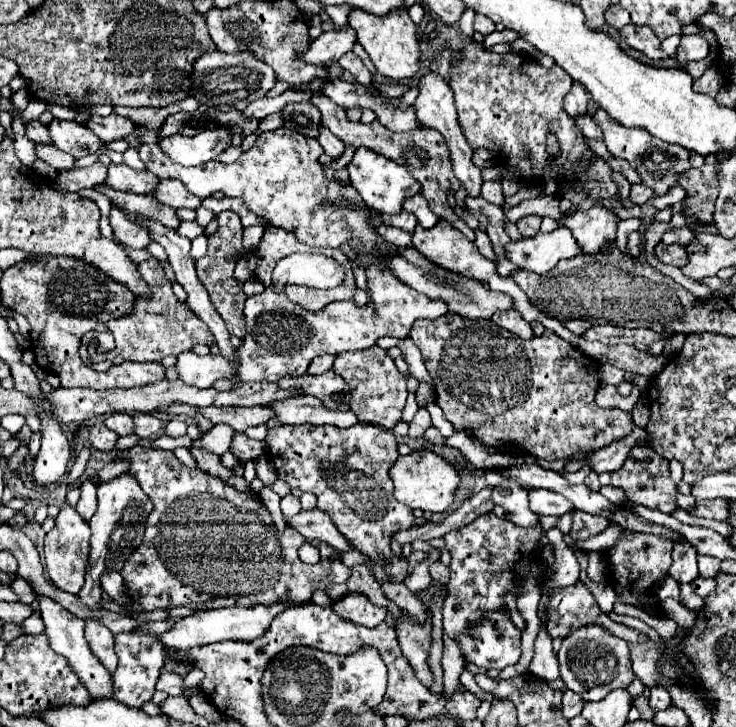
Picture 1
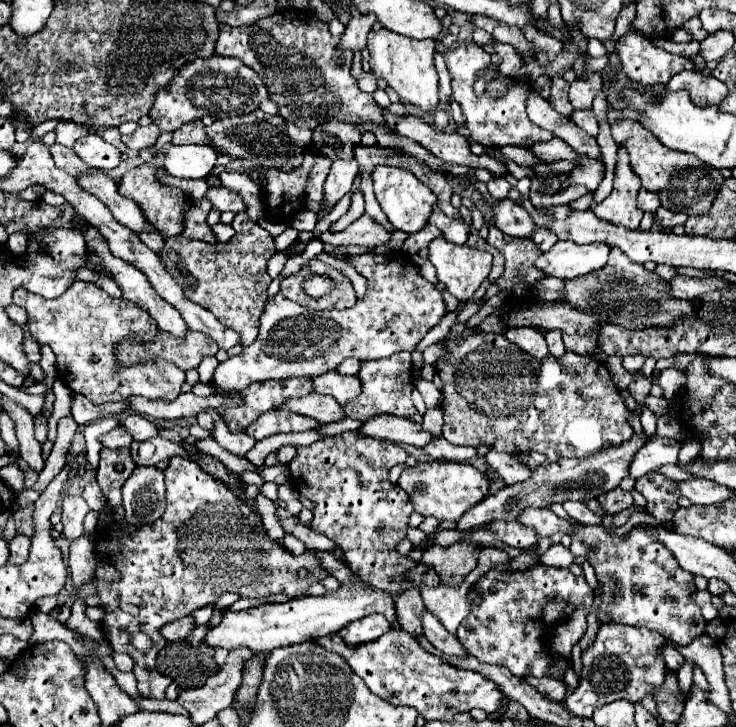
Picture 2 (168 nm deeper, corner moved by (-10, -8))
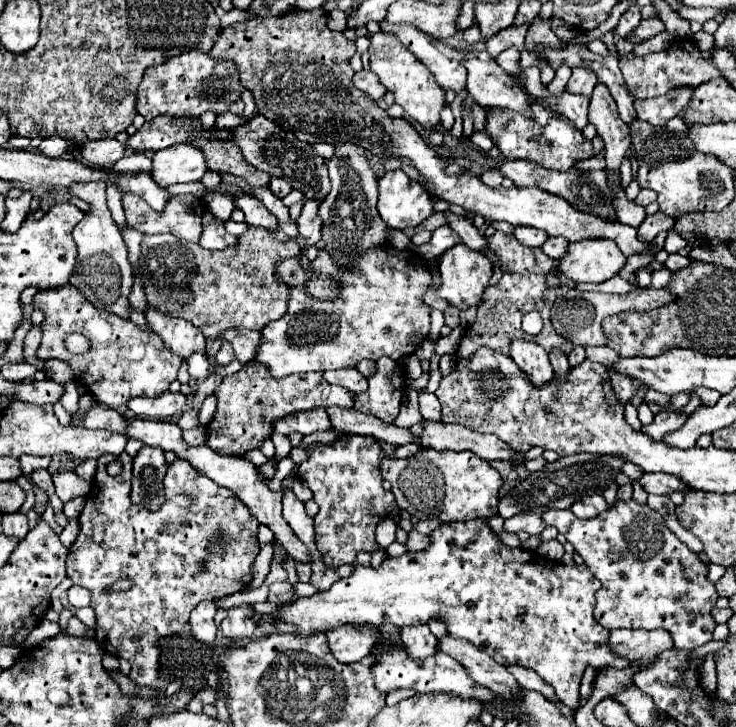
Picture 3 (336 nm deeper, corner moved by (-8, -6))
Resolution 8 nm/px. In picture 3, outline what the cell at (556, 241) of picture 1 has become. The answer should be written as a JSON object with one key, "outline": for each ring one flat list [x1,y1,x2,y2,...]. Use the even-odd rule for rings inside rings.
{"outline":[[582,240,570,244,560,262,560,272,574,282,604,282,616,276,626,256,610,240]]}

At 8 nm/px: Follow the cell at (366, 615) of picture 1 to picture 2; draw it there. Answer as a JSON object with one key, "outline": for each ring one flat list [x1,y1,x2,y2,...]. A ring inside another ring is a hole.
{"outline":[[372,614,372,616,364,616,364,620,354,620,352,624,346,624,338,634,348,646,358,646,358,644,380,638,390,628,392,626,388,624,388,620,384,620,384,616]]}

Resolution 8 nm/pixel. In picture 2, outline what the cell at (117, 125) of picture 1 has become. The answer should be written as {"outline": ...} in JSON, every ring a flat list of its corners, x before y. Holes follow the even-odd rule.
{"outline":[[150,124,150,126,138,126,138,130,130,136,122,136,122,142,130,148,130,150,142,150,148,148,156,142,158,138,158,126]]}

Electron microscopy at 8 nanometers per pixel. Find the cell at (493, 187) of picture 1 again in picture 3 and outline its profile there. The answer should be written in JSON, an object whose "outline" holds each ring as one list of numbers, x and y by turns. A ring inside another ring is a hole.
{"outline":[[486,170,480,174,480,180,490,188,498,188,502,184,502,174,498,174,498,170]]}

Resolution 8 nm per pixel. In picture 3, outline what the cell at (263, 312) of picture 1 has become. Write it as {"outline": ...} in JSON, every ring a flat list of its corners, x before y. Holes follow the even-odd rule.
{"outline":[[390,244,372,248,364,254,364,258,358,262,358,268,354,272,338,270,332,258,320,250,317,258,312,261,312,273,322,278,338,278,342,282,342,294,334,300,324,298,310,298,310,294,304,292,306,282,312,278,310,272,302,270,298,264,298,258,288,258,280,262,278,266,278,280,282,278,290,286,290,304,288,312,276,320,270,322,262,330,262,344,256,354,256,360,266,364,270,374,274,378,282,378,296,372,312,372,312,370,336,370,336,368,354,368,360,360,378,360,382,356,400,360,402,356,408,356,416,350,416,346,422,344,422,340,428,336,430,330,430,308,422,302,424,292,428,290,432,276,428,270,428,264,422,256,410,250,398,250]]}

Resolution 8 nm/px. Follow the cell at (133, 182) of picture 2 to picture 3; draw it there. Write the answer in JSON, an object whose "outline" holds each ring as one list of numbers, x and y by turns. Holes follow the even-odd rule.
{"outline":[[124,194,122,196,122,204,124,204,124,214,126,214,126,222,130,228,142,232,142,234,164,234,170,232,176,238,182,238,186,242,198,242,200,234,202,234,202,214,204,214,204,204,200,198,196,196,174,196,164,212,154,212,150,210,150,206,146,202,142,202,142,198,134,196,134,194]]}

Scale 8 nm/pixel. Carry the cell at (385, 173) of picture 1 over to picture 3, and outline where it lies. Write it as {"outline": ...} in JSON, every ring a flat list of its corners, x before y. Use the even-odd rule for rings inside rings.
{"outline":[[402,170,386,172,378,188,378,212,390,228,414,228,432,214,432,198,426,188,410,180]]}

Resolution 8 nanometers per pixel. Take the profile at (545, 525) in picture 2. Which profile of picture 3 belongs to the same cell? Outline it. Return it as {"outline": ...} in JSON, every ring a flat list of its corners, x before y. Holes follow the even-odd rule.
{"outline":[[618,500,598,518,574,518,572,510,548,510,542,514,546,526,556,526,560,534,576,548,584,558,584,564,598,576,602,588,596,594,596,620,608,628,664,628,672,634,674,646,678,650,694,650,712,640,716,622,712,618,712,608,716,606,718,594,714,584,708,580,708,566,690,552,664,524,664,518,650,510,648,504,638,504,636,500]]}

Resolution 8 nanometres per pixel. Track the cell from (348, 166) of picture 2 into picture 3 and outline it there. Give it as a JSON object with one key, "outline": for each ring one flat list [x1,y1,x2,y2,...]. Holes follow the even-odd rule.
{"outline":[[304,202,302,214,296,220,298,234,304,238,304,248,310,248,310,246,318,244,318,240,320,240,322,220,316,214,318,206,320,206,320,202]]}

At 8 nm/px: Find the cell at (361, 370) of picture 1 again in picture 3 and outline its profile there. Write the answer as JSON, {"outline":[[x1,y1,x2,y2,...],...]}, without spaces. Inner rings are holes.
{"outline":[[382,358,376,364,378,364,376,374,372,378,368,378,370,388,364,394,354,396,354,408,392,424,400,410,402,392,406,390,406,380,404,380,406,372,404,372,404,368,400,372,400,364,392,362,390,358],[394,372,396,372,396,388,392,384]]}

